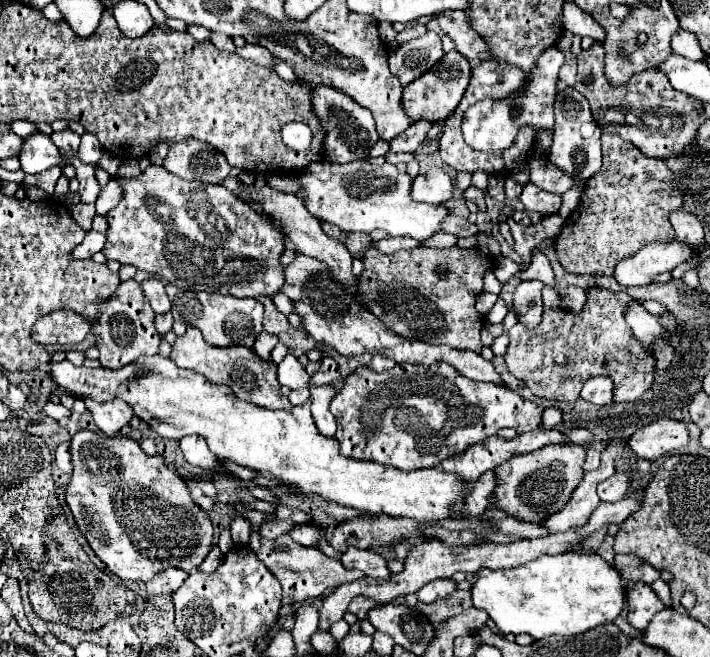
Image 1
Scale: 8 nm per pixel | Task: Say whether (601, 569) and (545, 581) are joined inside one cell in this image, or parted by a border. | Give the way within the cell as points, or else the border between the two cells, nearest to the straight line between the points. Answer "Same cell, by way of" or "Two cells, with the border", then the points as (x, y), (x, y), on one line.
Same cell, by way of (572, 567)

